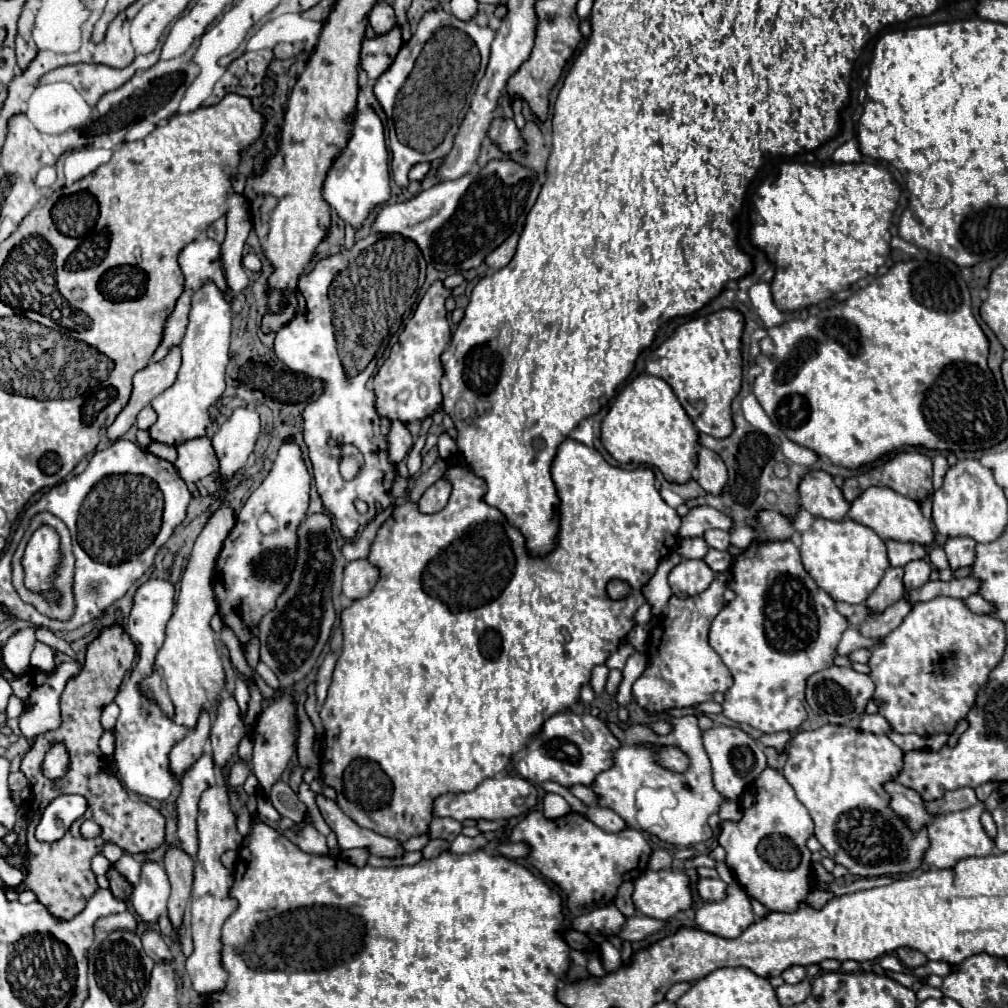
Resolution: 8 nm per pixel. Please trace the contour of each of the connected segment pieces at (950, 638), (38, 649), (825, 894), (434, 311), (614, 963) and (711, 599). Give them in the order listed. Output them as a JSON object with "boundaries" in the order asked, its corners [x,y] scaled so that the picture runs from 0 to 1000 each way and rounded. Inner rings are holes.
{"boundaries":[[[[926,593],[922,597],[908,599],[884,629],[872,639],[864,641],[864,675],[868,677],[866,696],[872,700],[872,708],[884,718],[888,726],[922,730],[930,726],[943,728],[953,712],[965,702],[969,685],[979,677],[983,665],[993,657],[997,647],[997,619],[981,609],[965,609],[955,595],[949,593]]],[[[37,637],[35,639],[35,645],[31,649],[31,661],[37,663],[37,665],[43,665],[43,667],[53,667],[53,663],[55,663],[53,645],[47,639]]],[[[805,883],[803,889],[801,889],[801,895],[807,899],[807,901],[814,901],[820,893],[824,893],[828,887],[824,883]]],[[[438,278],[428,282],[420,298],[416,300],[410,315],[402,321],[402,327],[396,333],[396,339],[388,345],[388,353],[376,365],[372,373],[372,393],[374,393],[372,405],[376,413],[406,421],[406,419],[414,419],[428,413],[434,407],[434,403],[438,405],[438,387],[436,387],[436,379],[439,373],[438,351],[447,339],[441,298],[447,292],[449,290],[441,286]],[[418,381],[426,386],[426,393],[423,395],[416,393]]],[[[598,933],[594,937],[594,944],[596,944],[596,954],[600,958],[602,964],[608,964],[616,958],[616,948],[614,948],[614,942],[604,935],[604,933]]],[[[725,563],[713,567],[701,585],[684,593],[666,591],[658,617],[644,633],[644,659],[628,679],[630,696],[644,706],[662,706],[668,702],[684,702],[705,694],[707,687],[721,687],[727,681],[727,671],[713,649],[703,641],[701,627],[707,613],[719,601],[717,587],[727,575]]]]}

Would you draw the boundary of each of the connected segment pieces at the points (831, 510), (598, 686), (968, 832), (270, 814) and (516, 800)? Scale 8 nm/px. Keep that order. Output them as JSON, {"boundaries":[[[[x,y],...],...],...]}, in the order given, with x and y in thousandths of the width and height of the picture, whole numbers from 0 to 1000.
{"boundaries":[[[[803,466],[795,474],[793,494],[799,506],[820,516],[836,516],[842,506],[842,498],[838,498],[826,474],[816,466]]],[[[596,659],[596,661],[590,661],[590,663],[588,663],[584,679],[586,679],[586,683],[588,683],[588,687],[590,687],[590,688],[596,688],[596,687],[600,685],[602,669],[604,669],[604,663],[602,663],[600,659]]],[[[969,796],[967,800],[951,806],[941,806],[941,808],[932,808],[922,819],[922,841],[918,843],[916,853],[926,859],[926,861],[943,861],[955,851],[961,849],[981,849],[985,845],[985,833],[977,827],[973,819],[973,808],[977,804],[975,796]]],[[[255,788],[255,806],[259,810],[263,810],[265,813],[277,813],[279,812],[279,808],[271,802],[271,798],[267,796],[267,792],[261,790],[261,788]]],[[[491,770],[491,772],[483,772],[479,774],[471,784],[467,786],[455,786],[455,788],[439,788],[436,792],[432,792],[430,796],[430,810],[445,810],[451,813],[495,813],[495,812],[509,812],[509,810],[517,810],[521,808],[525,802],[529,802],[533,798],[533,784],[529,782],[529,778],[525,778],[525,774],[517,772],[517,770]]]]}

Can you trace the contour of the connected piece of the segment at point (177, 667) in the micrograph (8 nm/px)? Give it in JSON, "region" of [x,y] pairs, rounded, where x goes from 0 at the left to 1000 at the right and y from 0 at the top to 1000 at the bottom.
{"region":[[[227,498],[209,510],[197,534],[193,536],[189,554],[180,573],[180,587],[176,591],[174,607],[166,619],[166,633],[154,653],[152,667],[140,675],[138,685],[156,698],[162,708],[174,718],[191,722],[195,718],[199,704],[209,704],[209,694],[215,698],[219,692],[219,683],[223,679],[223,669],[219,653],[213,643],[213,627],[209,625],[209,613],[215,609],[215,595],[211,589],[211,565],[215,552],[219,548],[221,536],[233,522],[233,508]]]}

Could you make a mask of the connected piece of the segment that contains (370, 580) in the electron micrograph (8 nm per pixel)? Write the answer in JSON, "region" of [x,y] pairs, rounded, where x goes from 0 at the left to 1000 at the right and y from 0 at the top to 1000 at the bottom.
{"region":[[[364,556],[344,558],[340,567],[340,589],[348,595],[362,593],[374,577],[374,563],[370,563]]]}

